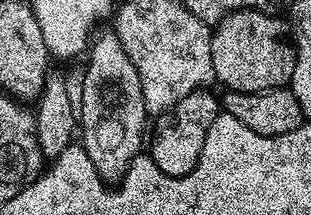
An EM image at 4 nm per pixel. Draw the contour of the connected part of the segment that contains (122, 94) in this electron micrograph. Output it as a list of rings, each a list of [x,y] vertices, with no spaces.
[[[116,34],[100,35],[92,40],[84,60],[81,101],[79,97],[79,143],[87,157],[91,157],[91,165],[95,165],[102,180],[119,181],[133,158],[142,154],[141,138],[145,135],[147,112],[143,105],[143,85],[139,73],[135,73],[135,65],[131,65],[131,57],[127,57]]]

